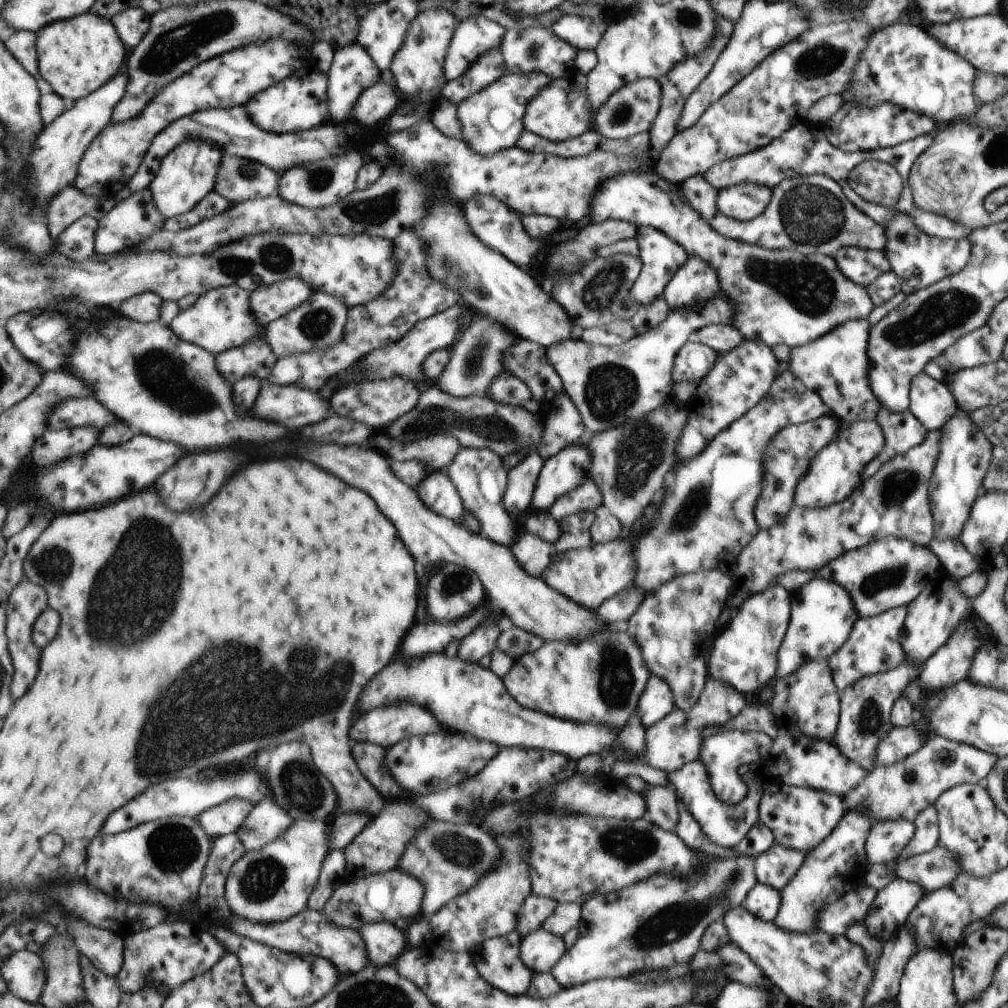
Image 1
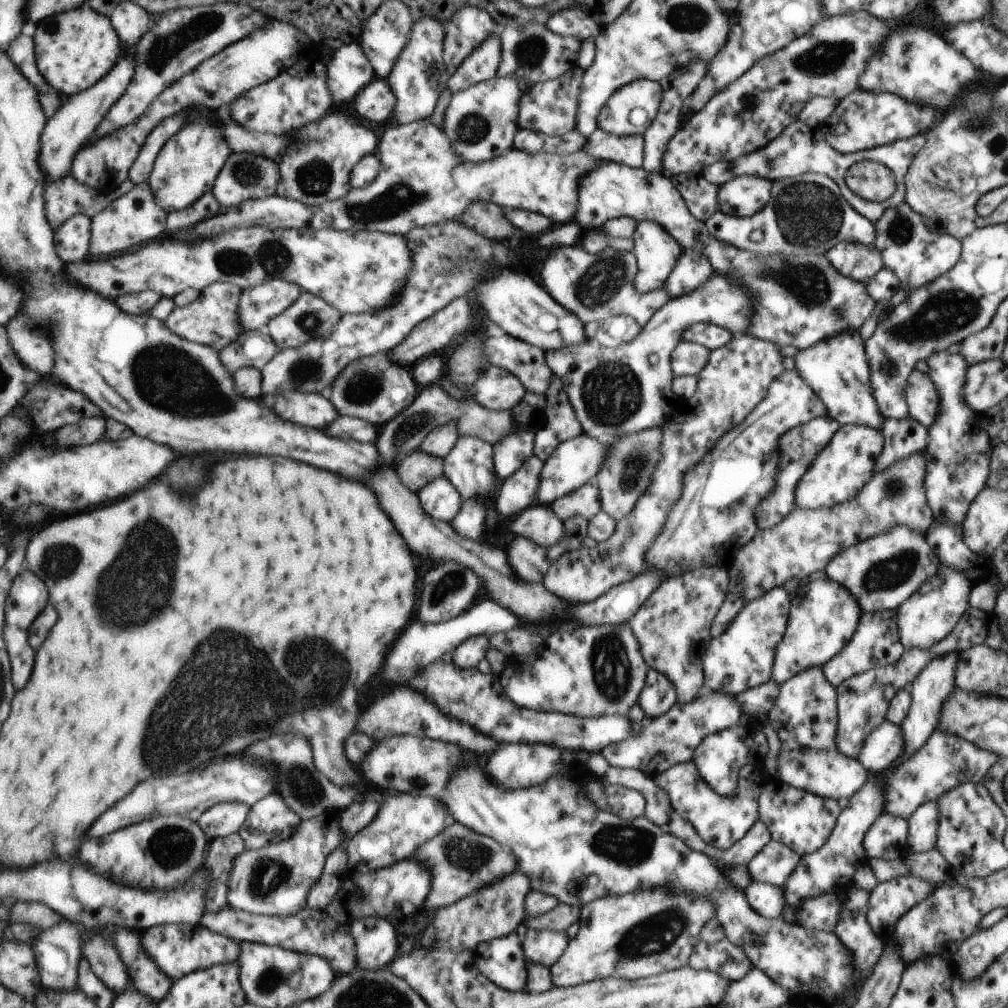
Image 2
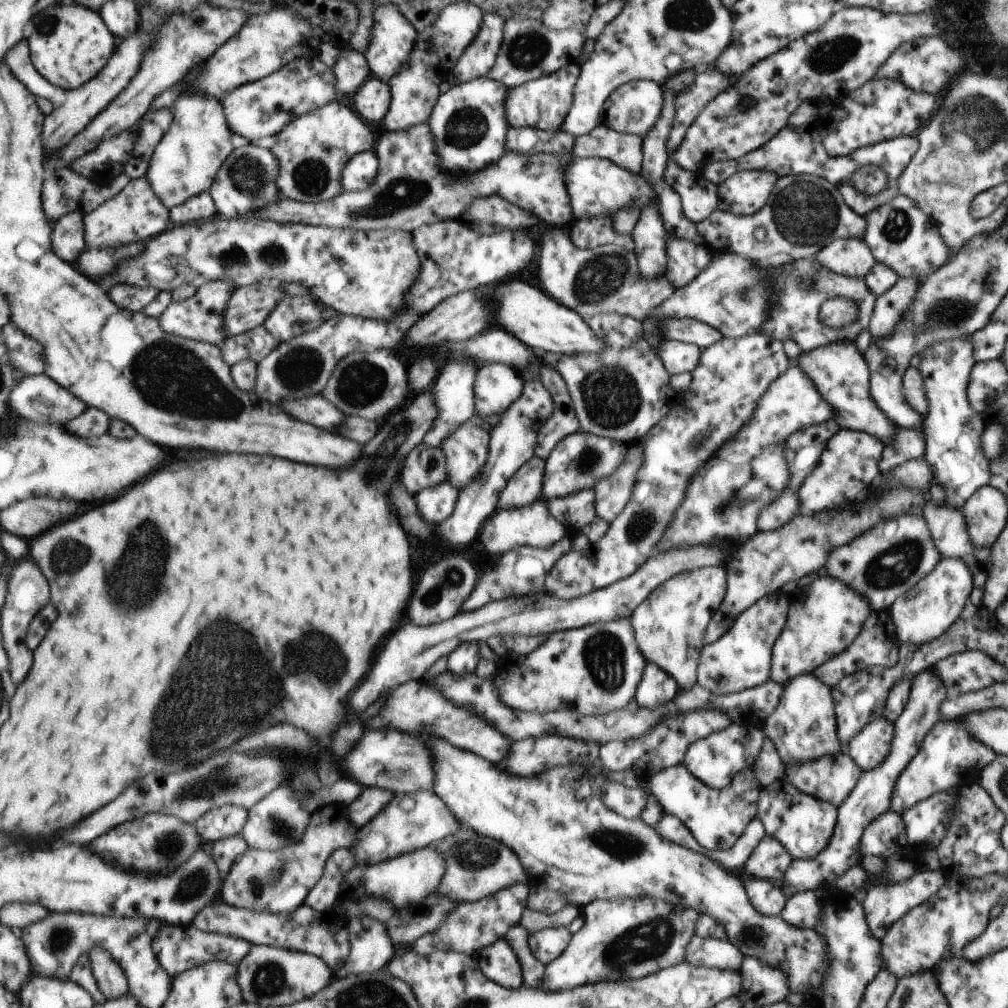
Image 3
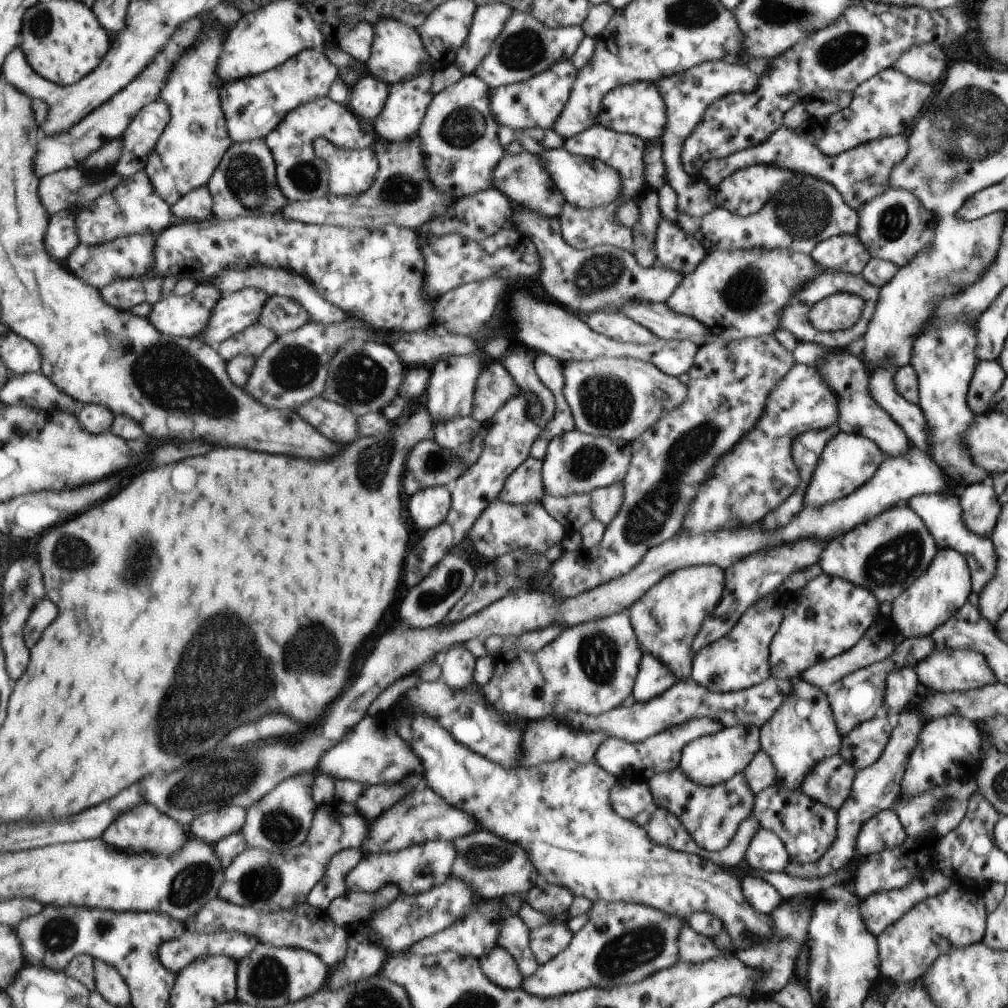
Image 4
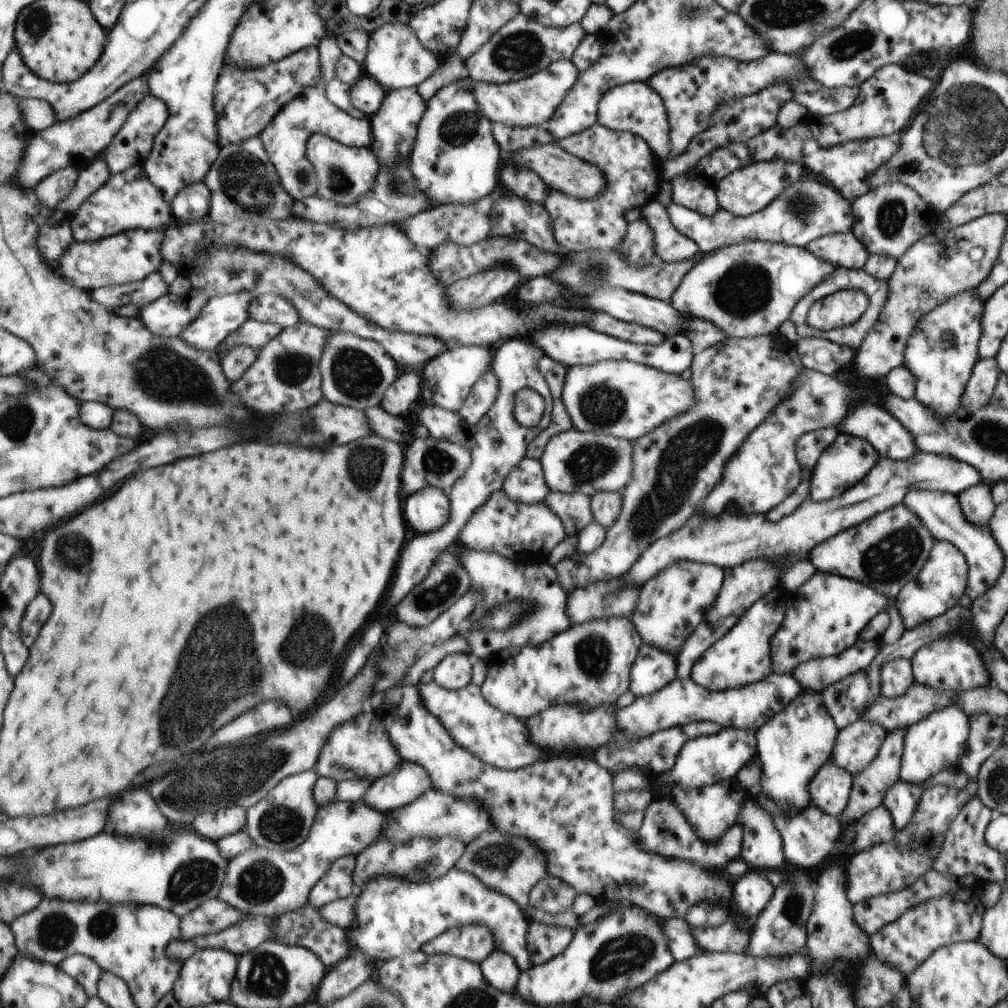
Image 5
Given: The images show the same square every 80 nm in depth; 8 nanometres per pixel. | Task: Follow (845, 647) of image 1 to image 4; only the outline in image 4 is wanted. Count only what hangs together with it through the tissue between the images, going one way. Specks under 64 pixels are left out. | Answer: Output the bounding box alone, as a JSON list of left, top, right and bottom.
[799,614,897,692]

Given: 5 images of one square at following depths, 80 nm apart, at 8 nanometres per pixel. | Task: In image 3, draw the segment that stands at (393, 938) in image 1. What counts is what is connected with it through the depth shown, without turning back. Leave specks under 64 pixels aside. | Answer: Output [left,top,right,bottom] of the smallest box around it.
[343,915,397,976]

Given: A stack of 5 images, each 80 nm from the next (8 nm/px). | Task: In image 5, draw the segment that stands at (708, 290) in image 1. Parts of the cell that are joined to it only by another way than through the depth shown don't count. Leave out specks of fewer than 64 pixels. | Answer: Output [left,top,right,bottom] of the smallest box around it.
[640,200,699,263]

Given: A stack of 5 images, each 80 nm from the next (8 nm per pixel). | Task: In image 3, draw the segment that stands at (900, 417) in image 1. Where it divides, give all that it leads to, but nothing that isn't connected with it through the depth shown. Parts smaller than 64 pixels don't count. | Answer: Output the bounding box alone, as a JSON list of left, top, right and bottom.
[881,427,925,473]

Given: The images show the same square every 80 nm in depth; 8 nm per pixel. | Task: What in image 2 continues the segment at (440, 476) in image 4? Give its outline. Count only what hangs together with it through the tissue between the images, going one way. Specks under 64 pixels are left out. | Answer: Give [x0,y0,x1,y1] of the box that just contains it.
[395,450,444,493]

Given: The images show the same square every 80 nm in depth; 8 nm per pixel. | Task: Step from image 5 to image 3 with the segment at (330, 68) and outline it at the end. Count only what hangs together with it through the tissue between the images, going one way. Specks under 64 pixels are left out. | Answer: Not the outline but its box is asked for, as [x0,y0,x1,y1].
[271,100,378,203]

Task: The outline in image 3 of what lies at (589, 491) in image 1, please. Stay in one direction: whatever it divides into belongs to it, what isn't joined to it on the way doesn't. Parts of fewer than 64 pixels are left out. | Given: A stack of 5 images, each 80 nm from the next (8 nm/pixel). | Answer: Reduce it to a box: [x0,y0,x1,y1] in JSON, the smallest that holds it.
[546,488,596,532]

